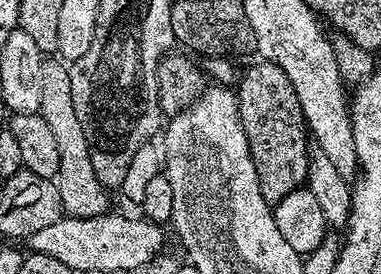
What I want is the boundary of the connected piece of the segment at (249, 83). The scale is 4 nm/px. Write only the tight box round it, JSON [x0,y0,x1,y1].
[237,59,311,206]

